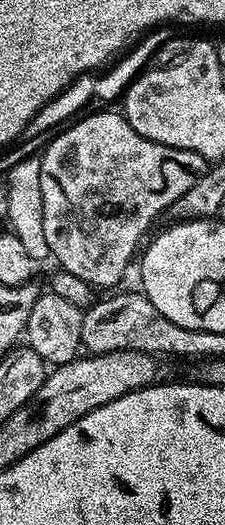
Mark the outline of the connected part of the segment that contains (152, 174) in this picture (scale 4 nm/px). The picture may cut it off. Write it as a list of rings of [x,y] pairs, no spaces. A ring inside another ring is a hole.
[[[119,110],[95,112],[81,119],[67,126],[61,136],[41,152],[45,242],[49,242],[51,256],[62,271],[77,274],[77,278],[89,282],[96,290],[111,290],[119,286],[114,284],[122,282],[135,256],[135,247],[144,243],[143,235],[150,230],[151,223],[158,216],[162,217],[168,206],[185,194],[185,190],[192,188],[198,177],[207,173],[209,161],[196,152],[177,150],[137,134]]]

